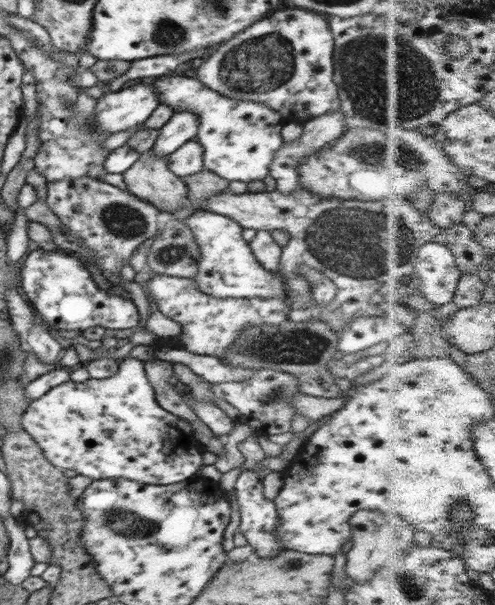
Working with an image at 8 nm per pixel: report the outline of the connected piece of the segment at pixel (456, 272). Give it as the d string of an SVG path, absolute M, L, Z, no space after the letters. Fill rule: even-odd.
M438 242L426 244L418 256L416 270L423 280L425 304L441 308L445 304L455 303L463 272L451 246Z

